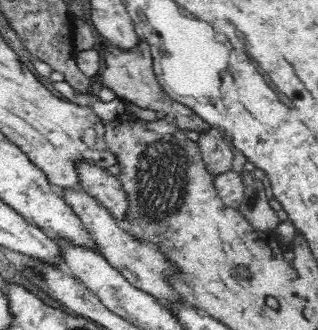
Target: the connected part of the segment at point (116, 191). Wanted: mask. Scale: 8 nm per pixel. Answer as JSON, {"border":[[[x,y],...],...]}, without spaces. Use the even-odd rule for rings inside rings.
{"border":[[[77,162],[79,185],[82,190],[99,201],[116,220],[123,224],[127,218],[127,191],[117,175],[88,162]]]}

